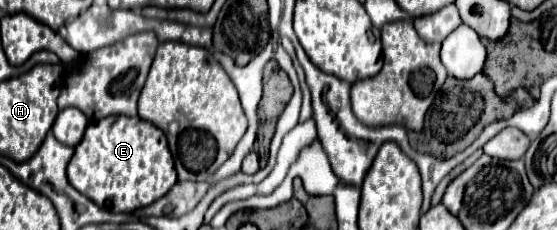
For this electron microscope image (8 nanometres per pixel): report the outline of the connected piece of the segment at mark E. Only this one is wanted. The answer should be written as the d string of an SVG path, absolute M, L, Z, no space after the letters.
M110 115L100 121L92 121L88 125L84 139L78 143L68 163L68 181L72 183L74 189L78 189L82 195L92 199L102 209L114 213L124 213L124 211L128 213L164 197L170 191L170 187L176 183L176 169L172 163L172 153L168 151L168 141L164 131L160 131L152 123L146 123L140 117Z

